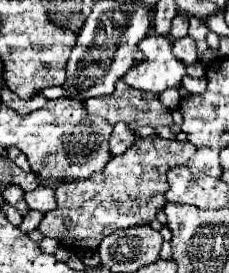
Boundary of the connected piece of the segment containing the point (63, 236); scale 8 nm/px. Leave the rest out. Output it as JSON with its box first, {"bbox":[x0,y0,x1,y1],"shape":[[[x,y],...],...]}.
{"bbox":[40,138,196,252],"shape":[[[138,138],[132,148],[124,154],[114,156],[104,172],[92,174],[88,180],[80,182],[80,206],[78,208],[58,208],[48,212],[40,224],[44,236],[56,238],[64,248],[72,252],[96,250],[100,242],[118,228],[144,226],[166,206],[166,172],[181,165],[196,152],[190,142],[166,140],[166,138]]]}

